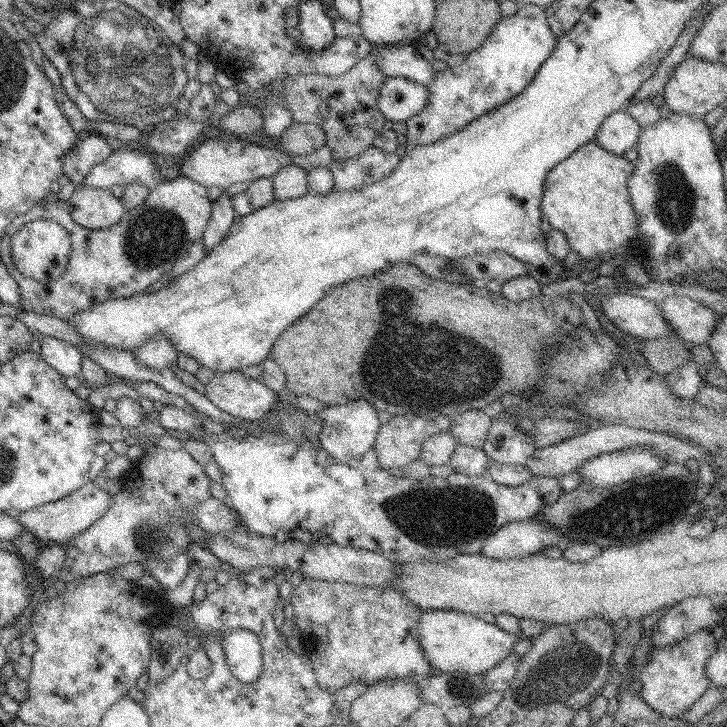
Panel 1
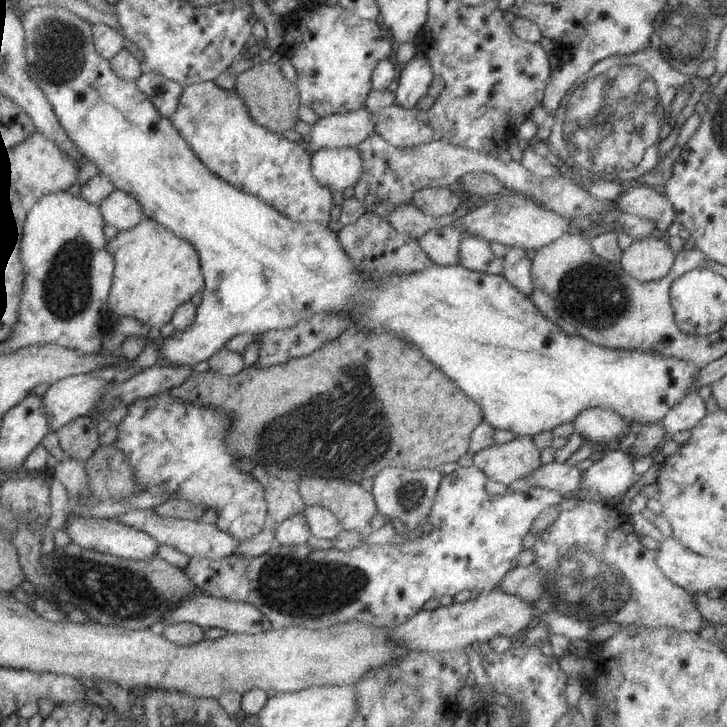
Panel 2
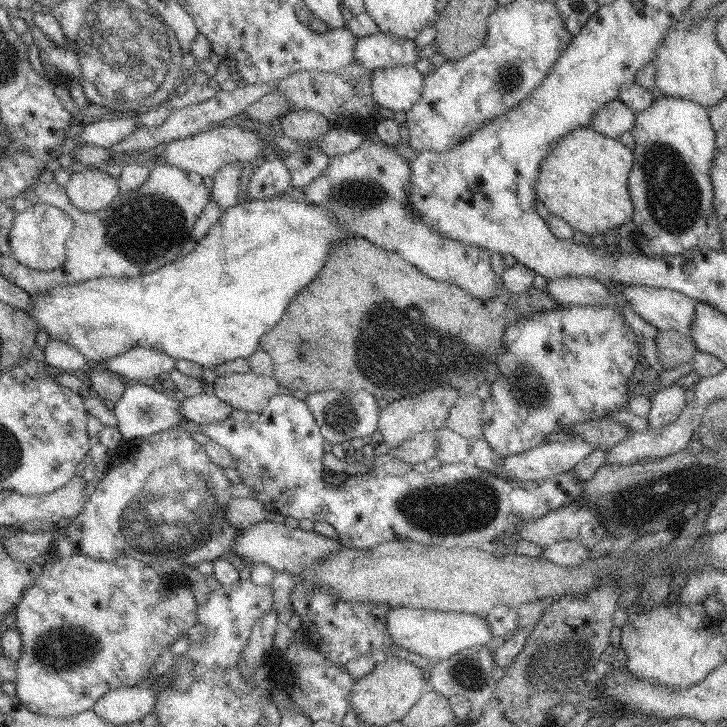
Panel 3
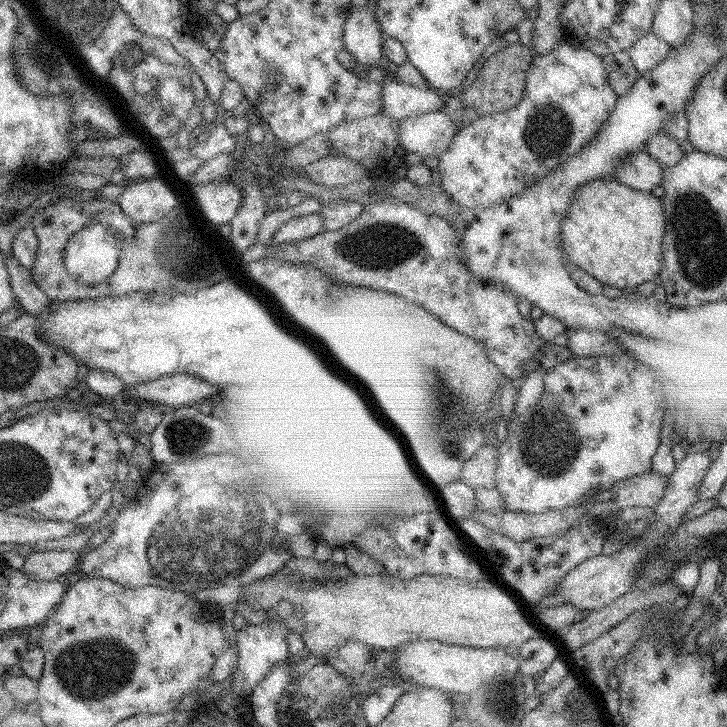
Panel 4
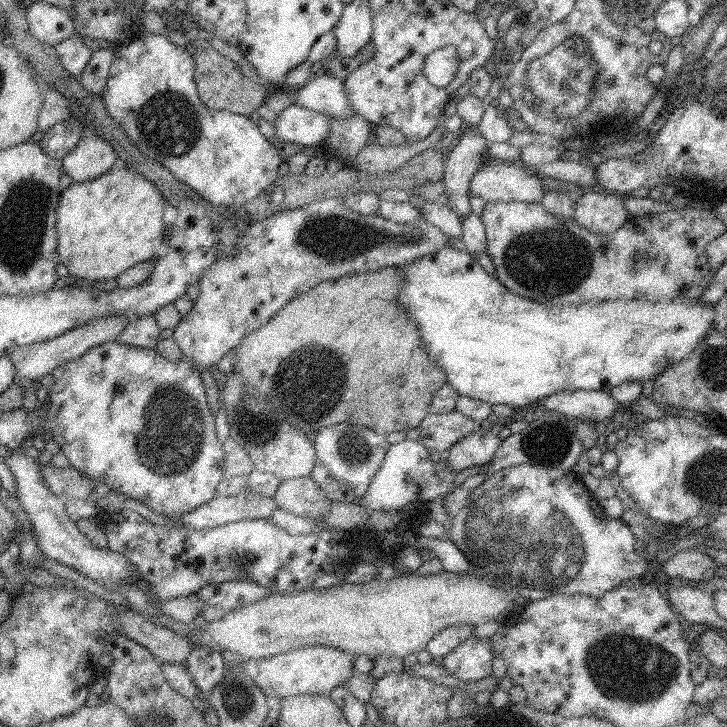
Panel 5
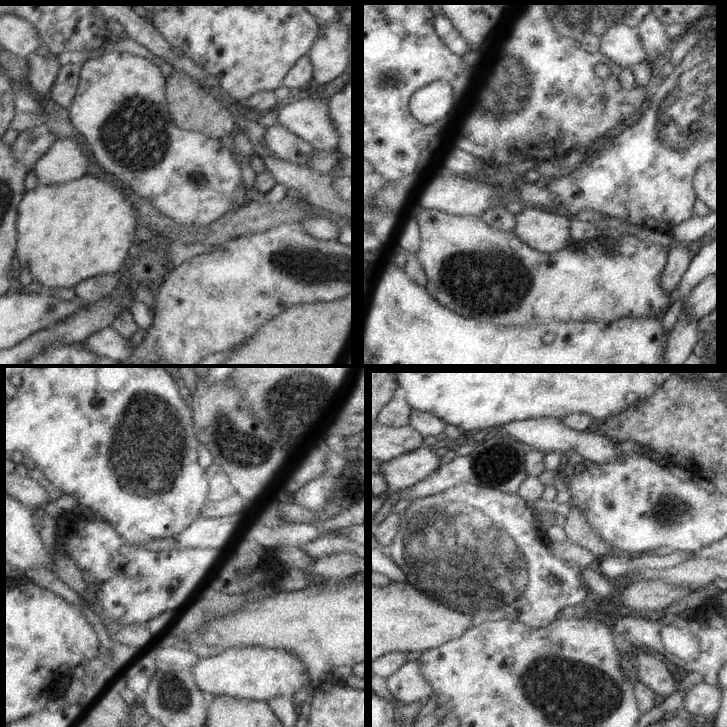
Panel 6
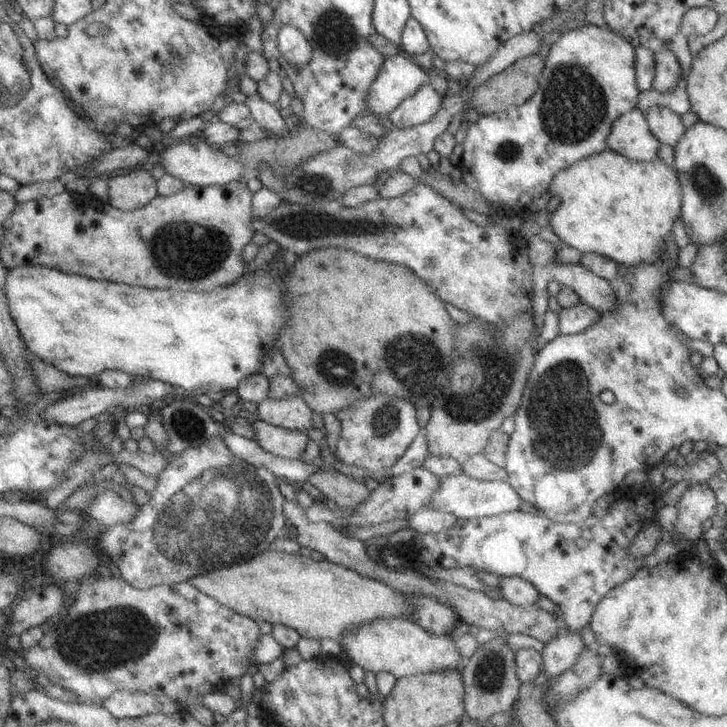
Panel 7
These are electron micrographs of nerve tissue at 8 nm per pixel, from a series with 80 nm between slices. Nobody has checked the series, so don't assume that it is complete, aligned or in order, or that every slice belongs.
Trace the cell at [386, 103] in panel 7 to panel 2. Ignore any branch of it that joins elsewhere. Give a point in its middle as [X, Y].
[349, 129]

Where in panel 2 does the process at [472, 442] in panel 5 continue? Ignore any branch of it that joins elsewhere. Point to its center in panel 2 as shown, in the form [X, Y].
[557, 477]

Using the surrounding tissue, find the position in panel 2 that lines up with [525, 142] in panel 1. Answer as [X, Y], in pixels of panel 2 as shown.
[213, 219]

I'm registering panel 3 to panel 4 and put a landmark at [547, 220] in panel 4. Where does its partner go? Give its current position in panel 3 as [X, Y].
[516, 166]

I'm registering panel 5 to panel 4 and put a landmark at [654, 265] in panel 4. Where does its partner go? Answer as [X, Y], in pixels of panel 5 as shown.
[66, 260]

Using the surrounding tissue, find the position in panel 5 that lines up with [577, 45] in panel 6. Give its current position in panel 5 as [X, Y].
[631, 26]

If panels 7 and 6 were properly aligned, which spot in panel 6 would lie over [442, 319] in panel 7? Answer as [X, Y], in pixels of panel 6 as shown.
[257, 356]

